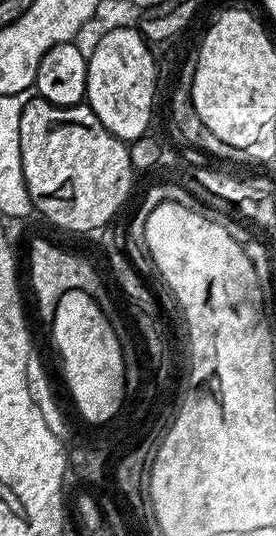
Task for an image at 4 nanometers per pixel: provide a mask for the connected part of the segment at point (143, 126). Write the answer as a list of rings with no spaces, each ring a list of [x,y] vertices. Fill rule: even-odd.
[[[135,27],[112,28],[96,45],[92,52],[87,53],[88,77],[86,103],[92,113],[110,130],[119,140],[131,142],[145,135],[152,124],[152,103],[156,100],[156,60],[148,49],[149,41]]]

